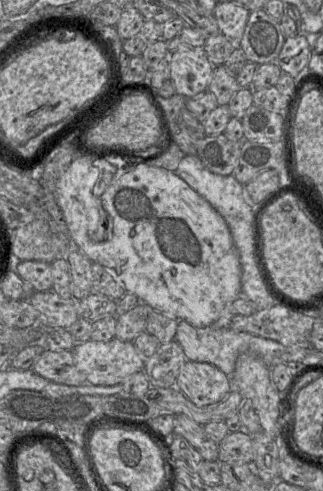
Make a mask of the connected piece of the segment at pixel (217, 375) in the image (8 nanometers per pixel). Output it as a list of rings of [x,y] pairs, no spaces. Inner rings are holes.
[[[186,361],[175,386],[195,405],[205,407],[221,401],[232,389],[232,378],[209,363]]]

